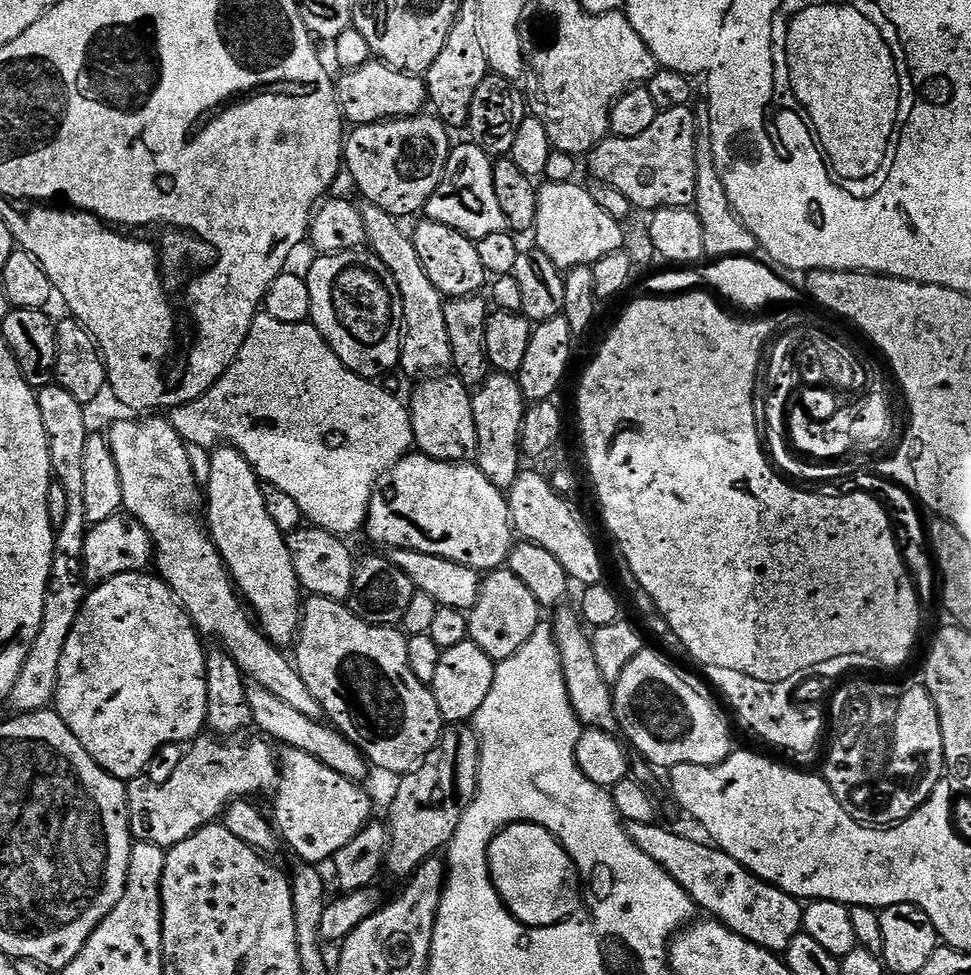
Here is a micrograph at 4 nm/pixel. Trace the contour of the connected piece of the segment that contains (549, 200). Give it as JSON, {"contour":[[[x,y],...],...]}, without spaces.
{"contour":[[[544,182],[538,188],[538,214],[536,215],[536,227],[534,229],[535,236],[535,247],[540,248],[542,254],[546,254],[546,258],[550,258],[550,262],[554,262],[554,266],[558,266],[561,270],[569,270],[574,267],[586,267],[597,264],[602,258],[606,258],[606,254],[614,254],[621,251],[624,246],[624,224],[619,220],[615,220],[610,214],[606,214],[606,210],[602,210],[602,206],[598,206],[598,202],[594,202],[591,191],[587,187],[583,188],[580,182],[569,182],[566,184],[549,184]]]}

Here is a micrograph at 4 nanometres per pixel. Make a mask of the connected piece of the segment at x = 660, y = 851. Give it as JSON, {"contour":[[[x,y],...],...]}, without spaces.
{"contour":[[[630,820],[626,827],[634,846],[638,846],[646,858],[654,858],[654,862],[658,862],[658,866],[662,866],[662,870],[666,870],[666,874],[678,882],[678,886],[685,888],[697,909],[705,908],[709,917],[719,920],[740,937],[769,952],[782,954],[801,933],[803,903],[753,874],[721,848],[703,839],[691,840],[688,836],[679,836],[678,833],[663,828],[660,822],[647,824]]]}

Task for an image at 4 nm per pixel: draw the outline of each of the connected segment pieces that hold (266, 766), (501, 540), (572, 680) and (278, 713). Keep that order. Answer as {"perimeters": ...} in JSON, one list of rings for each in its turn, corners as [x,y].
{"perimeters":[[[[204,734],[191,741],[188,753],[176,764],[176,769],[165,778],[161,784],[152,780],[137,778],[127,785],[128,790],[128,825],[132,828],[136,840],[154,842],[164,849],[170,849],[178,842],[190,838],[198,830],[208,824],[219,821],[224,809],[234,800],[256,798],[259,792],[271,793],[280,778],[278,752],[271,748],[273,745],[267,739],[252,740],[245,748],[238,748],[212,734]]],[[[419,450],[403,456],[393,468],[380,475],[368,507],[366,533],[376,544],[385,544],[388,550],[409,548],[422,554],[434,554],[450,562],[475,568],[481,574],[505,567],[514,543],[512,515],[507,495],[472,462],[455,464],[449,460],[430,458]]],[[[568,606],[555,609],[556,617],[550,623],[556,634],[556,645],[562,658],[562,674],[566,678],[566,694],[570,698],[570,706],[574,706],[574,714],[580,719],[584,728],[597,728],[615,733],[618,725],[616,711],[612,701],[613,685],[602,678],[602,670],[598,670],[598,661],[594,659],[594,646],[589,629],[582,623],[581,617]]],[[[249,683],[248,701],[250,702],[252,723],[257,729],[260,727],[265,732],[261,732],[265,737],[271,738],[273,741],[281,740],[281,745],[289,748],[306,750],[306,754],[318,758],[326,766],[330,766],[330,770],[338,770],[338,774],[342,774],[344,778],[357,782],[364,782],[364,779],[367,778],[368,772],[370,773],[370,765],[364,752],[358,750],[358,746],[354,746],[354,742],[347,740],[331,723],[306,718],[306,714],[294,710],[294,706],[282,702],[282,698],[270,694],[270,690],[266,690],[266,686]]]]}

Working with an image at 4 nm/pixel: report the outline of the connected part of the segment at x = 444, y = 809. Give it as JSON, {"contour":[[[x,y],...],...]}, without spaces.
{"contour":[[[467,723],[445,727],[440,743],[432,753],[424,759],[419,768],[399,777],[400,785],[392,796],[392,809],[388,812],[386,827],[388,830],[388,847],[386,849],[386,872],[392,876],[407,878],[424,863],[433,859],[439,850],[447,849],[448,843],[458,830],[458,822],[462,822],[462,814],[470,806],[476,796],[476,787],[480,777],[480,739],[476,737],[475,727]]]}

